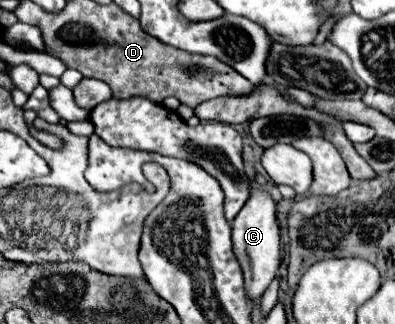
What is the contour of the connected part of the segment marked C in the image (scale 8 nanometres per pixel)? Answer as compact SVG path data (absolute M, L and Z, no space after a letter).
M251 188L251 198L241 208L237 218L231 224L233 228L233 252L241 264L245 276L245 292L251 302L261 300L263 292L277 278L277 270L281 264L279 254L279 226L275 222L275 202L273 198L257 188Z

